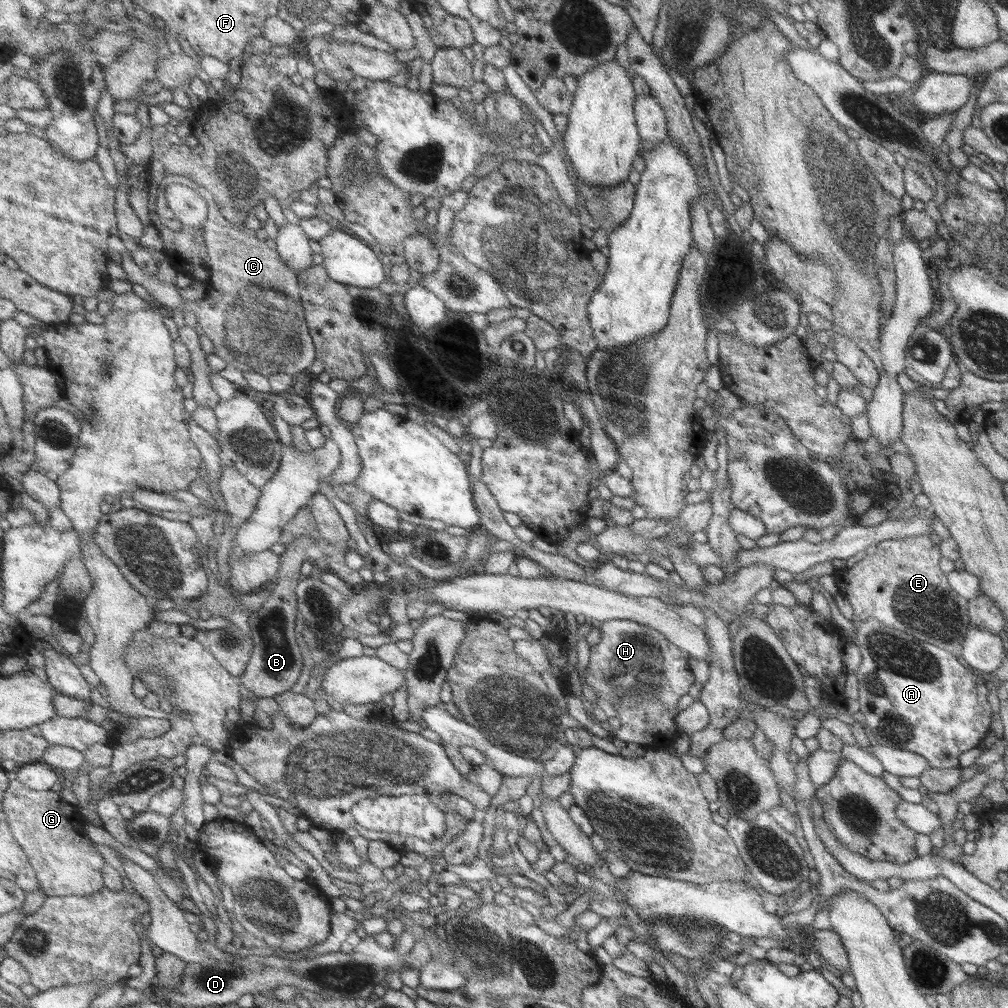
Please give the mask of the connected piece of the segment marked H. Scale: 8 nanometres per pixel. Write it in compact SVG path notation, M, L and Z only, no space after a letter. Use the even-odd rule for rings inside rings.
M608 620L601 627L601 638L598 644L591 646L590 662L586 668L586 681L594 690L598 698L613 700L617 706L616 729L613 737L625 743L636 743L643 748L665 751L679 734L674 725L674 718L680 712L677 708L678 700L689 694L689 688L695 683L688 665L688 653L674 646L657 630L631 620ZM615 680L619 685L612 689L607 682Z

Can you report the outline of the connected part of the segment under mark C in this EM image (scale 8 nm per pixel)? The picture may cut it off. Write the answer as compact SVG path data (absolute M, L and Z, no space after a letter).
M208 195L207 199L210 213L204 237L210 256L212 275L207 283L206 297L195 302L184 300L176 286L160 281L156 275L149 276L144 273L133 260L133 252L127 250L122 255L121 266L128 274L129 282L145 287L151 299L157 300L171 312L176 309L184 309L184 313L194 312L205 335L215 344L215 354L229 365L237 366L244 372L259 372L268 377L280 373L298 376L298 378L307 377L308 368L318 360L318 348L309 328L308 312L301 295L299 273L285 261L276 247L272 248L268 242L260 240L256 232L248 229L247 226L235 226L227 220L213 196Z

